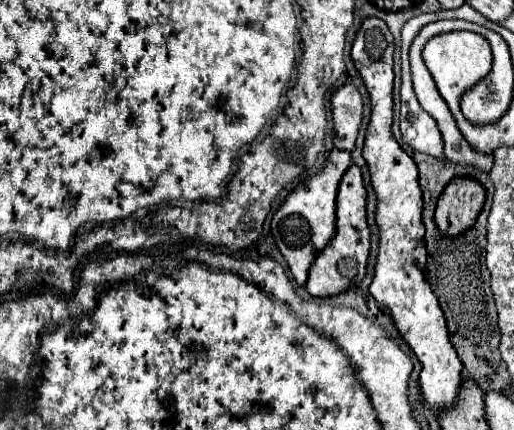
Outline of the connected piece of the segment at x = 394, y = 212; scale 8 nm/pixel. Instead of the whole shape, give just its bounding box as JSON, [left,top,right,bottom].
[350,17,462,413]

